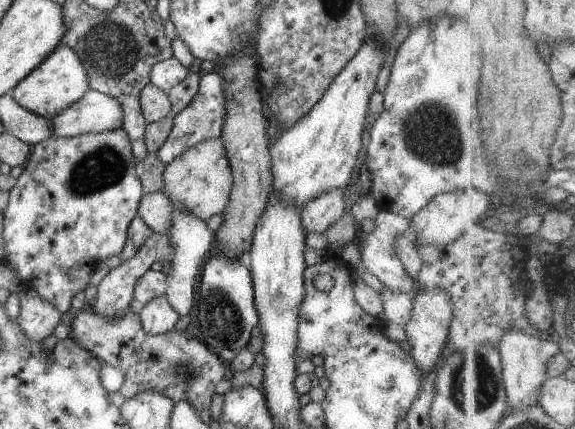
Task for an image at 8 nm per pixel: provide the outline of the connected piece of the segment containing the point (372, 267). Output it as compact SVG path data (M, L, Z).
M378 211L372 220L374 225L372 225L371 232L369 234L360 233L357 239L362 267L365 269L365 272L372 274L392 291L411 293L415 289L415 283L410 281L410 277L404 273L402 263L398 260L396 253L394 253L394 247L392 247L392 243L402 236L403 233L406 233L409 219L387 211Z

